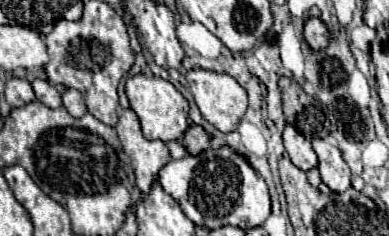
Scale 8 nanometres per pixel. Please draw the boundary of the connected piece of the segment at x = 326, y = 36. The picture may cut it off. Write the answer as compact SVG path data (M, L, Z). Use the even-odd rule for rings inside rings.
M308 18L304 22L304 40L312 50L322 50L330 40L330 32L320 18Z

